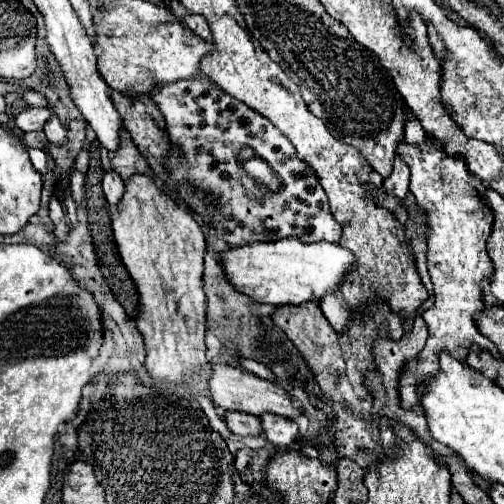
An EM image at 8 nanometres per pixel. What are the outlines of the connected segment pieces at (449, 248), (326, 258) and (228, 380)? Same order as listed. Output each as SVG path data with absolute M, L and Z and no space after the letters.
M428 137L422 145L410 145L402 139L396 147L400 159L410 167L410 191L416 197L416 205L428 217L426 259L436 295L434 305L422 313L430 329L426 347L414 359L408 359L400 373L398 395L402 409L410 409L412 405L420 403L418 387L424 379L438 373L440 351L450 351L450 355L454 355L456 359L464 357L470 345L478 345L482 349L488 349L490 353L496 353L494 343L488 341L474 323L474 313L482 311L484 305L480 289L482 277L490 277L494 273L486 247L492 233L492 213L470 183L466 163L460 157L450 157L440 147L432 145L432 141L434 139Z
M294 237L268 243L254 241L220 253L222 273L228 283L252 301L270 305L300 305L310 299L322 299L328 289L336 289L342 283L354 261L354 255L336 243L304 243Z
M212 365L212 377L208 381L208 393L210 399L216 407L226 409L226 411L244 411L252 415L262 415L262 413L276 413L288 419L294 419L302 411L294 407L292 399L284 393L284 389L272 381L264 381L240 367L232 365Z

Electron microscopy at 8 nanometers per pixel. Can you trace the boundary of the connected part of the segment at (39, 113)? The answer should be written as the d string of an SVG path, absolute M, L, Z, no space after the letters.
M30 107L14 117L14 125L22 131L42 131L48 117L50 117L50 109L38 109L38 107L32 109Z

